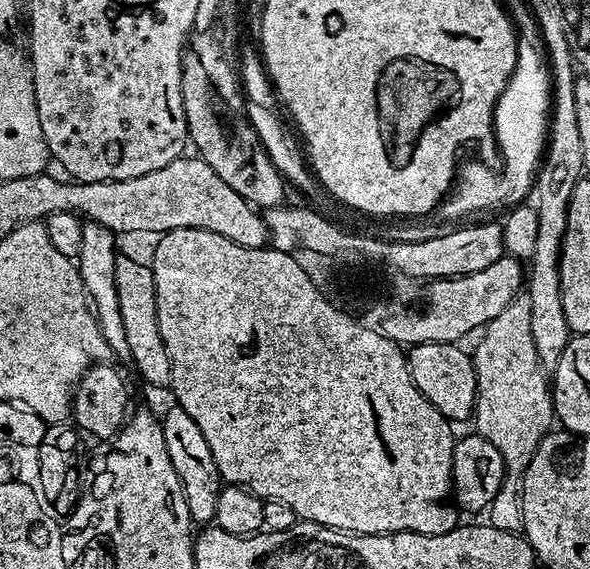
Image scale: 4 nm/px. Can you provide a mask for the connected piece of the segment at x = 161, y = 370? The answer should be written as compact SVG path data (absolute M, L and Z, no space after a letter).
M123 255L115 258L115 278L117 279L117 295L121 303L121 323L125 323L125 339L129 342L130 364L135 364L135 369L144 377L143 381L148 385L171 384L171 360L169 351L165 347L165 339L161 339L161 327L157 319L157 291L155 290L155 280L150 264L134 261L131 257Z

